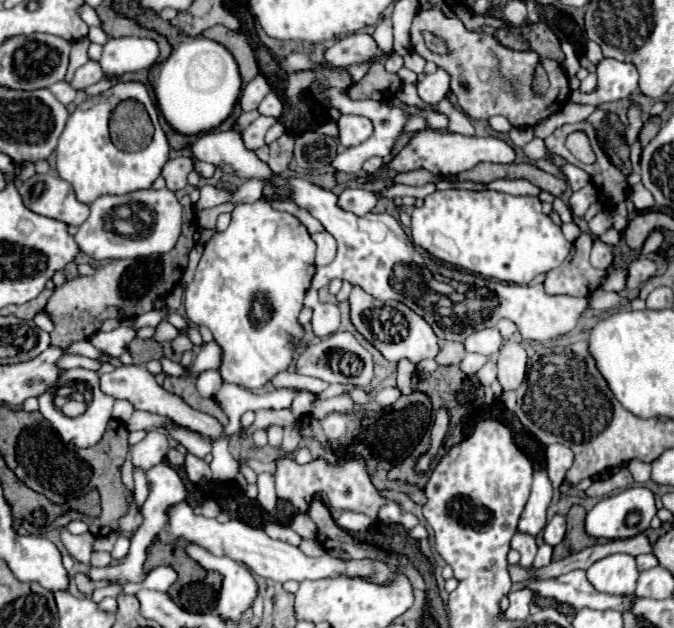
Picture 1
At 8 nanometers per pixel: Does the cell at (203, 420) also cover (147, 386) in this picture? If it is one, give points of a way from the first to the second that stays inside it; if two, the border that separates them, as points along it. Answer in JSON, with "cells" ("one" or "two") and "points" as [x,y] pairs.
{"cells":"one","points":[[173,405]]}

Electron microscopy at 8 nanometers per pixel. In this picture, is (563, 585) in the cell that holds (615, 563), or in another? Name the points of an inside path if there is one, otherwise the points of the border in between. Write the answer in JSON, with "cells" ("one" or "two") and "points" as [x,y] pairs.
{"cells":"two","points":[[586,571],[588,580],[592,583],[592,586],[594,586],[594,588],[598,590],[598,592],[603,592],[611,595],[635,594]]}

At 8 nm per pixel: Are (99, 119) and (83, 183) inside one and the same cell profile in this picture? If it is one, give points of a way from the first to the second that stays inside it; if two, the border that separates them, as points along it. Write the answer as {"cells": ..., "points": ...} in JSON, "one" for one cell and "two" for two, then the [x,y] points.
{"cells":"one","points":[[88,150]]}

